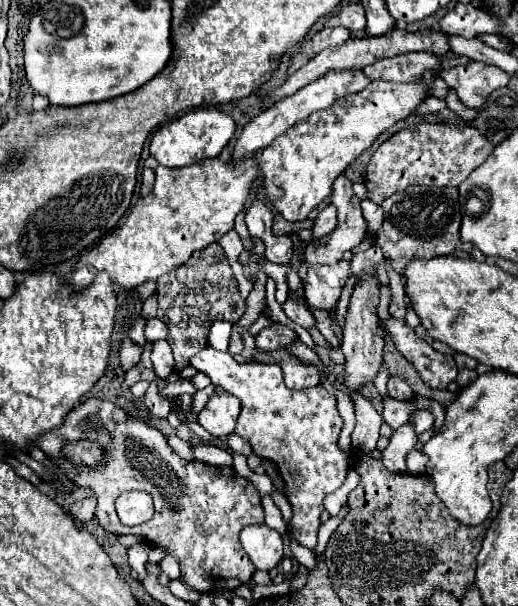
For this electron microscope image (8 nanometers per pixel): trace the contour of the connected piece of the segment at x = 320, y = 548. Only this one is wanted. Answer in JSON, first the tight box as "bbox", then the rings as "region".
{"bbox":[315,506,347,558],"region":[[[343,506],[337,516],[331,516],[327,522],[321,524],[321,528],[319,528],[319,538],[317,538],[317,546],[315,546],[315,558],[319,558],[319,556],[325,552],[325,546],[327,546],[327,542],[329,542],[329,538],[333,536],[335,528],[341,524],[341,518],[345,516],[345,512],[347,512],[347,508]]]}

